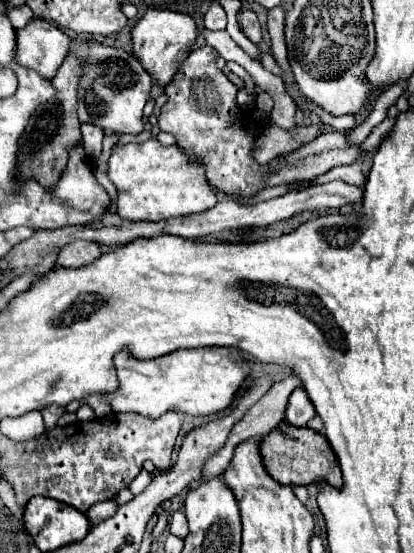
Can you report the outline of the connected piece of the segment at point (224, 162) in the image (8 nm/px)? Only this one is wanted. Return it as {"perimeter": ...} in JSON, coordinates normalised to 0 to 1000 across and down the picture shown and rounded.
{"perimeter":[[[488,83],[464,90],[440,112],[420,145],[401,156],[406,184],[391,192],[382,228],[391,239],[425,246],[440,275],[473,282],[498,307],[498,325],[507,336],[580,354],[614,354],[638,340],[638,315],[647,300],[628,300],[609,286],[614,250],[599,246],[585,231],[585,221],[551,228],[556,203],[570,195],[570,156],[551,137],[522,123],[517,87]]]}

